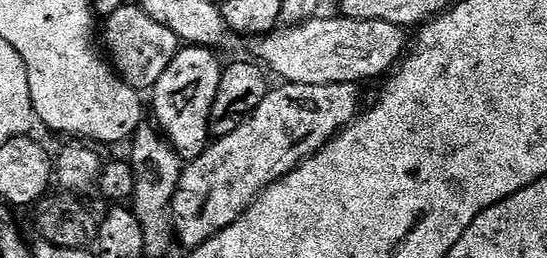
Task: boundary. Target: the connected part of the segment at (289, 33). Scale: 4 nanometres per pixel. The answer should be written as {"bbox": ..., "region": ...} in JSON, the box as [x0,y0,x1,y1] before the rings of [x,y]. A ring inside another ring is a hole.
{"bbox":[251,17,410,84],"region":[[[324,17],[284,24],[271,34],[253,37],[251,57],[263,63],[273,75],[276,73],[280,80],[294,84],[365,84],[371,78],[383,79],[397,69],[410,42],[409,35],[408,38],[404,35],[405,27],[386,24],[386,20]]]}

